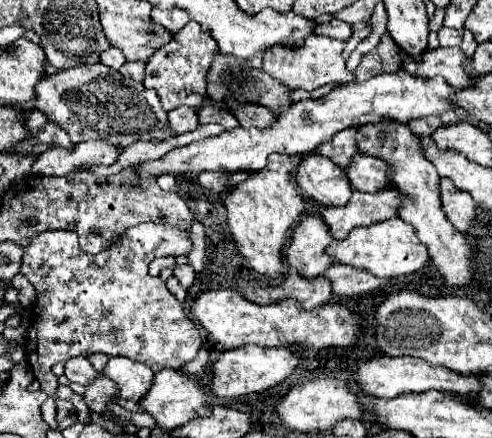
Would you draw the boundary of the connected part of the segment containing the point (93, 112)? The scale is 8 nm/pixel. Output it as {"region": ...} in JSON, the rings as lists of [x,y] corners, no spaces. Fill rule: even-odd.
{"region":[[[82,64],[76,68],[60,70],[54,76],[44,76],[36,86],[34,106],[46,114],[52,122],[58,122],[74,144],[86,140],[104,140],[114,146],[130,146],[132,142],[164,142],[174,138],[164,128],[166,112],[154,90],[146,90],[142,84],[128,86],[120,72],[104,64]]]}

